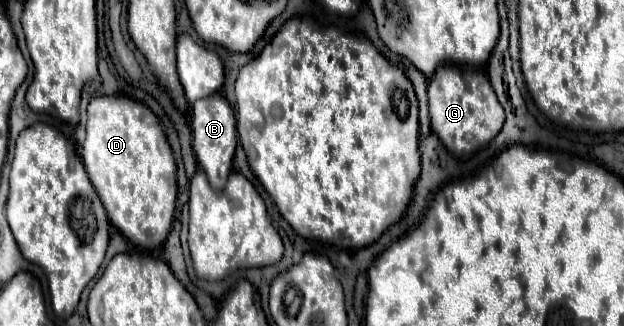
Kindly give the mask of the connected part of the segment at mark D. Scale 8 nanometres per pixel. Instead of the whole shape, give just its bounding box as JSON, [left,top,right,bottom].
[80,96,178,248]

